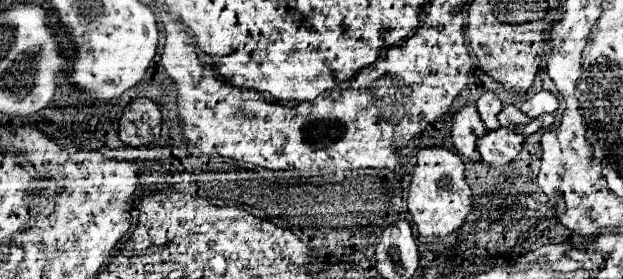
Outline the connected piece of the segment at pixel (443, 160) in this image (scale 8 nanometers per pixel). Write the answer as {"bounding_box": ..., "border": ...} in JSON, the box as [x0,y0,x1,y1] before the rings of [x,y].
{"bounding_box":[408,148,472,236],"border":[[[422,148],[416,158],[418,162],[408,192],[408,212],[420,236],[446,236],[460,228],[472,210],[472,192],[464,180],[464,162],[448,148]]]}

